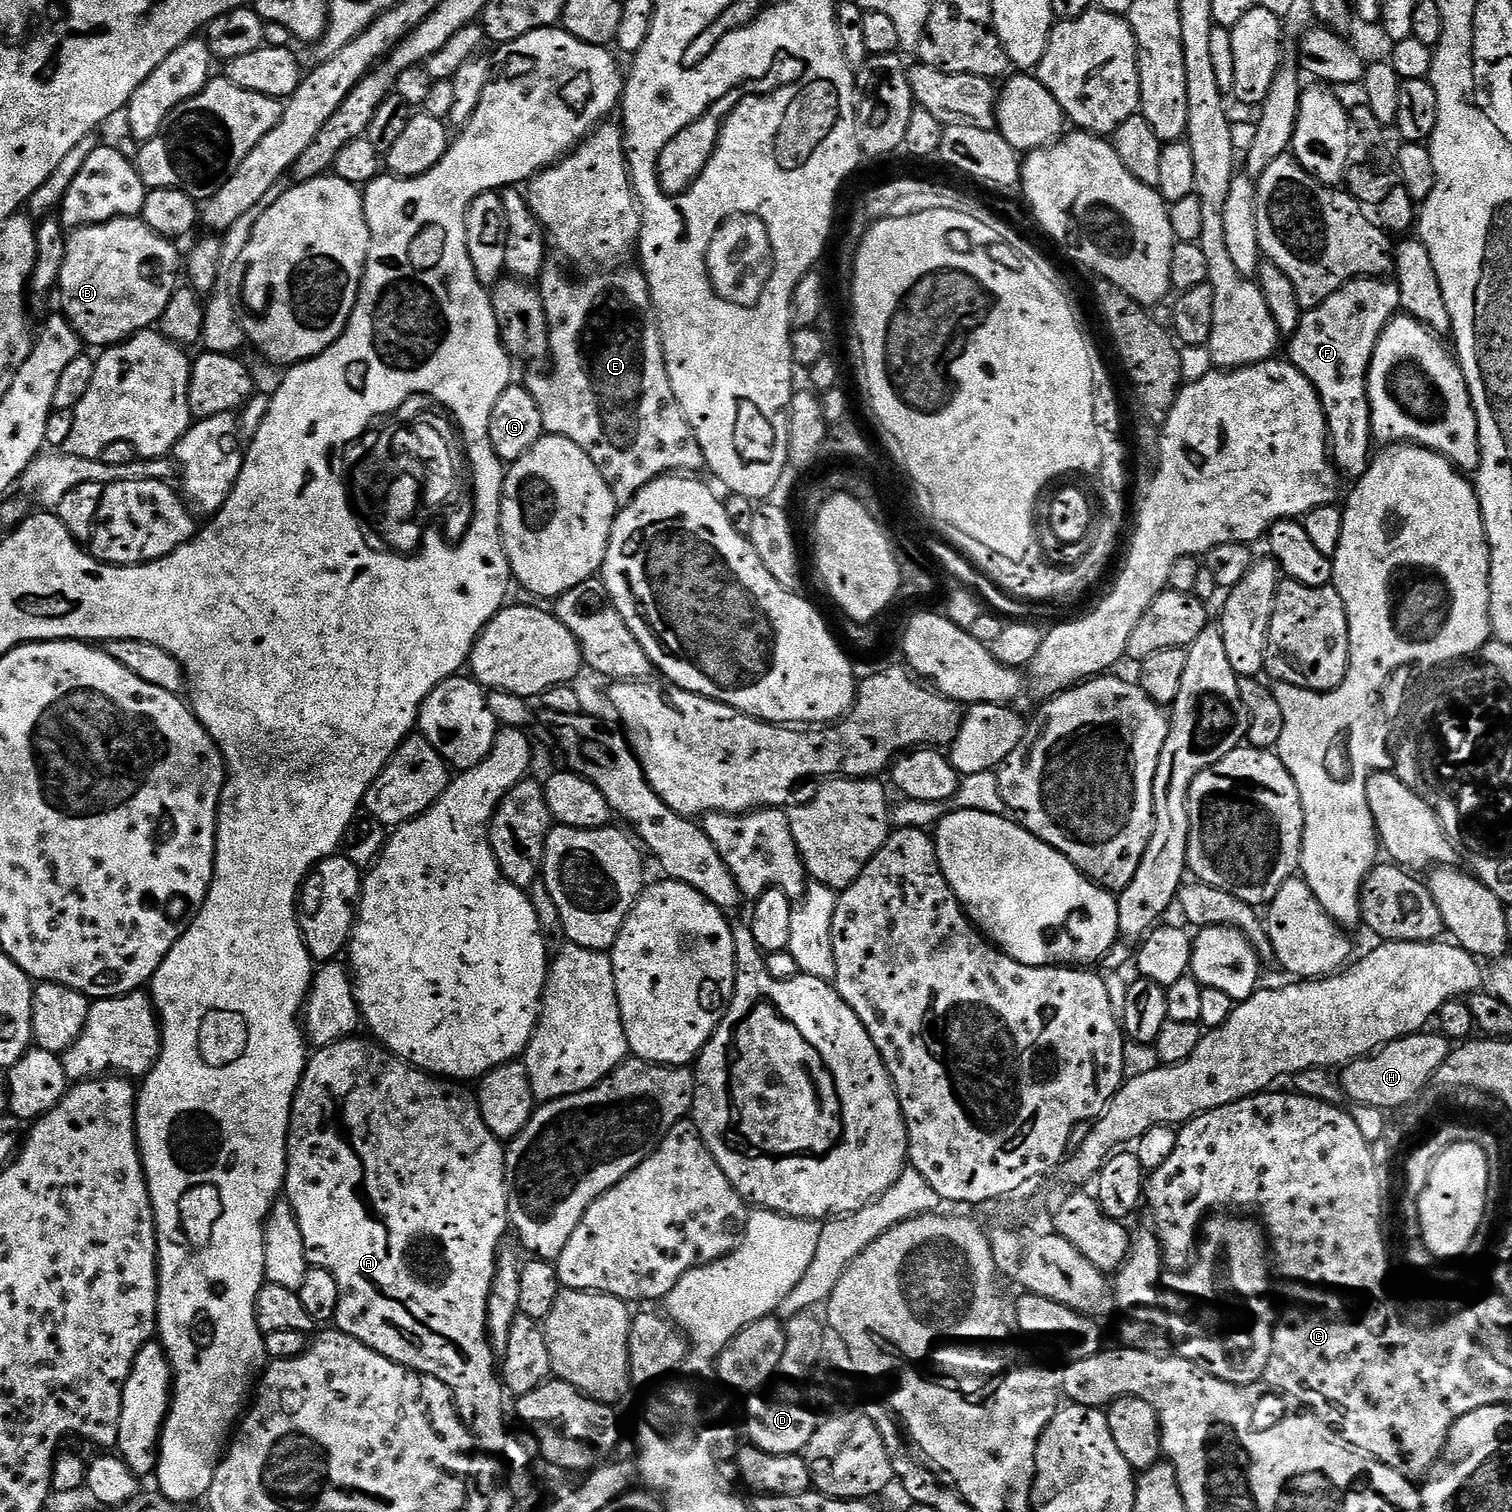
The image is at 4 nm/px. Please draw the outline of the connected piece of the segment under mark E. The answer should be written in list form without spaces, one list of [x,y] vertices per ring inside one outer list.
[[[549,263],[538,277],[538,291],[548,319],[548,351],[552,369],[548,376],[532,376],[526,380],[526,387],[538,402],[538,410],[542,410],[542,422],[545,433],[549,436],[564,436],[570,442],[574,442],[581,448],[588,457],[598,466],[598,474],[610,486],[610,494],[614,494],[614,502],[618,506],[628,504],[643,490],[650,482],[654,482],[659,476],[669,474],[700,474],[705,471],[704,455],[702,446],[698,446],[698,438],[678,402],[678,398],[672,389],[672,383],[666,370],[664,361],[664,343],[660,337],[660,319],[656,317],[656,308],[652,304],[652,295],[648,289],[648,279],[644,277],[643,271],[639,267],[620,268],[617,272],[612,270],[600,270],[597,276],[588,276],[585,280],[571,280],[558,265]]]

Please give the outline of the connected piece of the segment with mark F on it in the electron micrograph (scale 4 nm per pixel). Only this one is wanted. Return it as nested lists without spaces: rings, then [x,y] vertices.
[[[1361,278],[1349,280],[1330,298],[1316,308],[1309,308],[1301,315],[1298,330],[1287,341],[1287,359],[1314,385],[1324,407],[1328,423],[1330,455],[1337,472],[1345,481],[1355,482],[1366,474],[1374,452],[1372,438],[1372,411],[1368,401],[1368,371],[1378,346],[1378,338],[1392,317],[1401,311],[1400,286],[1388,278]]]

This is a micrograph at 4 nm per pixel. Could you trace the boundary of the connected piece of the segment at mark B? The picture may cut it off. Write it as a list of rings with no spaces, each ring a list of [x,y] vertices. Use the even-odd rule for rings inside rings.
[[[130,216],[77,228],[67,237],[58,296],[60,294],[60,304],[64,307],[61,308],[62,315],[85,345],[93,344],[96,350],[103,350],[124,343],[137,332],[146,332],[159,325],[170,298],[182,280],[182,252],[176,247],[173,241],[150,230],[143,219]]]

